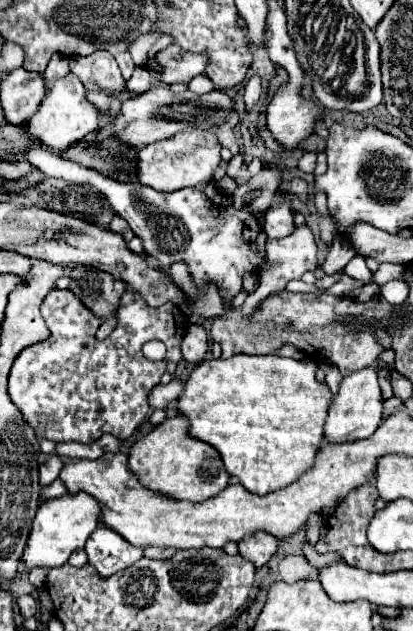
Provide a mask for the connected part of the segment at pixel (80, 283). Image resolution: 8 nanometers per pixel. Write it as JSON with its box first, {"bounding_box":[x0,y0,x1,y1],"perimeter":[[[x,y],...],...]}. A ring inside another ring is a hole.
{"bounding_box":[69,265,125,339],"perimeter":[[[77,265],[69,273],[71,283],[69,291],[83,301],[97,317],[103,317],[105,323],[99,329],[99,339],[105,339],[113,327],[115,327],[115,317],[113,311],[125,291],[125,283],[117,281],[113,275],[99,271],[95,267],[85,267]]]}

